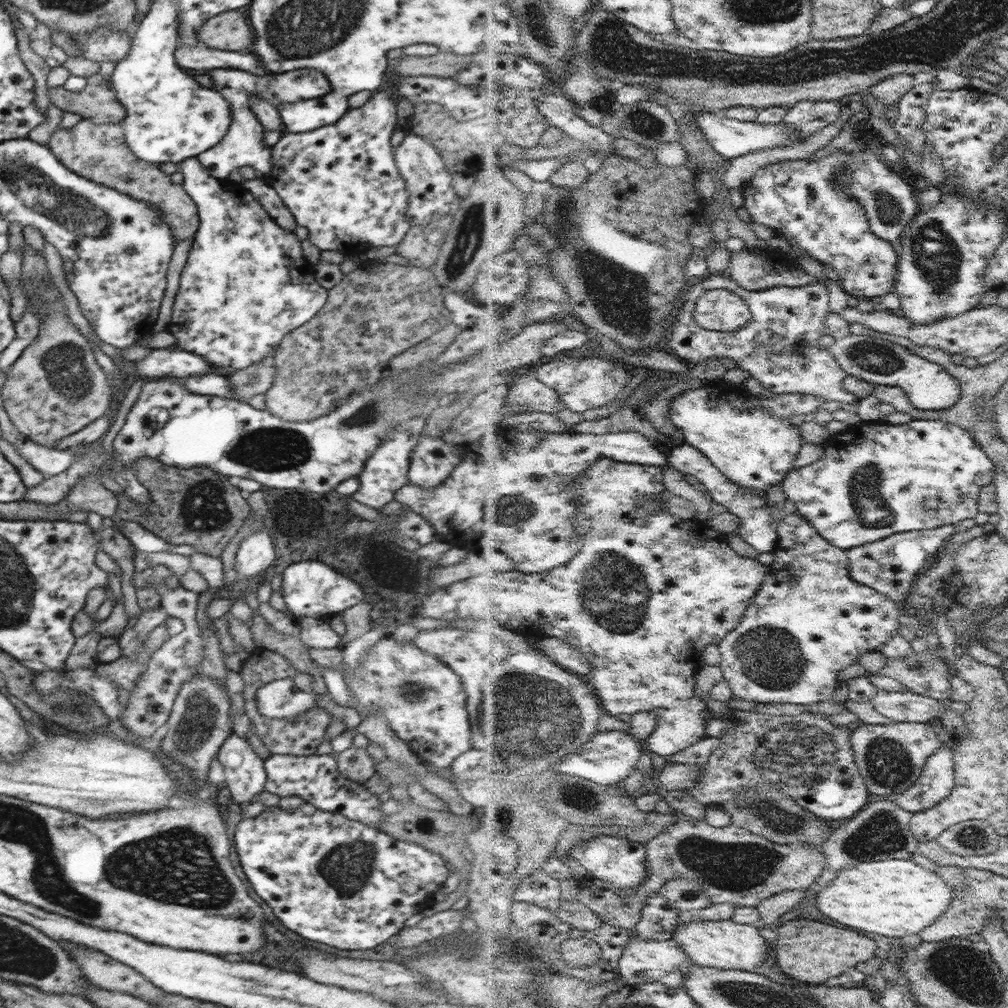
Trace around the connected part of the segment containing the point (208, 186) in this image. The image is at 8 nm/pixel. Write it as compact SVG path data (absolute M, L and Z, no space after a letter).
M194 157L182 162L179 169L184 175L184 184L181 186L196 204L199 214L199 228L193 238L192 248L180 275L178 292L176 298L174 298L172 318L166 332L170 332L178 339L180 349L205 358L213 368L232 368L234 370L248 368L264 360L281 344L281 340L290 335L295 328L302 327L303 324L315 318L320 308L323 308L324 304L328 302L328 292L315 281L313 277L314 266L307 262L306 257L302 255L301 241L294 232L290 233L290 231L286 231L276 224L261 206L261 203L248 190L245 190L240 183L234 183L228 179L216 179L208 175L206 169L200 165L198 158Z

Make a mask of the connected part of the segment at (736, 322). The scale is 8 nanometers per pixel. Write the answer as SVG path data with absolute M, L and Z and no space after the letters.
M718 289L714 294L714 312L708 326L720 332L734 332L752 322L752 310L744 298L730 289Z

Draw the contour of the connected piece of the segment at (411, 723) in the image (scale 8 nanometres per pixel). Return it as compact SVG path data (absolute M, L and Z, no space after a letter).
M386 634L368 652L362 666L352 676L344 678L348 690L352 692L355 700L358 700L360 706L356 711L361 719L368 719L372 713L382 713L389 729L407 743L422 763L426 762L434 768L448 768L456 757L473 748L471 724L466 707L467 696L460 678L436 656L430 656L417 648L414 642L397 642Z

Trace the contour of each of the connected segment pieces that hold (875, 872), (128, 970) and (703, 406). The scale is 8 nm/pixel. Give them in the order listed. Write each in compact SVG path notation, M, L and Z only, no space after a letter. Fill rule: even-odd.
M906 859L881 860L849 866L841 871L830 885L816 889L815 895L817 900L820 900L822 912L826 912L830 918L854 928L864 928L894 938L904 938L908 934L920 936L922 931L947 912L954 899L952 886L946 886L938 874L934 874L932 869L922 866L917 860Z
M86 947L73 948L70 956L81 966L83 975L95 986L128 993L150 1004L168 999L166 992L154 986L135 968L126 966L122 961L114 960L103 952Z
M711 382L700 389L688 390L674 401L671 417L682 430L686 442L712 459L730 480L764 496L772 486L782 487L785 484L789 474L796 469L797 457L806 443L800 426L792 424L790 419L782 420L774 412L763 408L762 404L753 400L750 391L740 384Z

